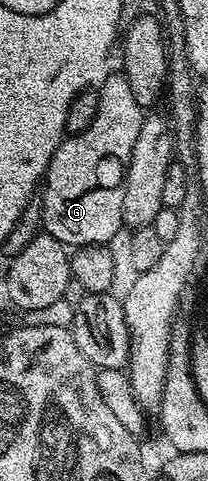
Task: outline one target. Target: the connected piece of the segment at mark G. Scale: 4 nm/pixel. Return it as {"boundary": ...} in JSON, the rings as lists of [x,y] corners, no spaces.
{"boundary":[[[122,71],[109,73],[102,78],[97,89],[99,94],[97,119],[93,119],[93,123],[89,123],[85,131],[64,136],[41,182],[42,228],[68,247],[105,245],[114,242],[113,239],[118,235],[119,229],[124,228],[123,179],[127,175],[127,164],[133,155],[133,147],[137,147],[137,135],[141,135],[145,109],[137,103],[133,87],[129,87],[127,74]]]}

